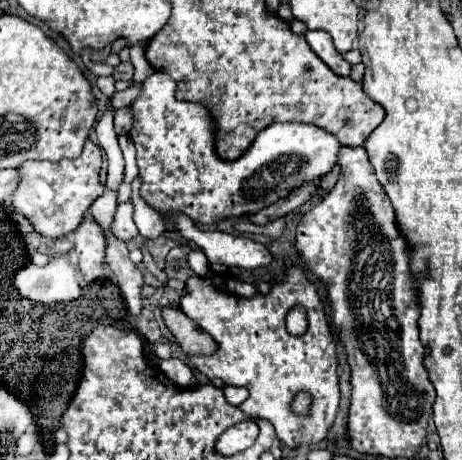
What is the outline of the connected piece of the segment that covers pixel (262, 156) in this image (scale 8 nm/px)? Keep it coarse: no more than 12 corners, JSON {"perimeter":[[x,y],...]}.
{"perimeter":[[166,72],[132,104],[140,196],[196,224],[324,176],[342,144],[272,124],[238,160]]}

